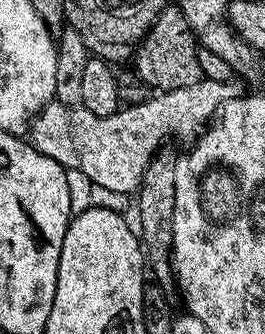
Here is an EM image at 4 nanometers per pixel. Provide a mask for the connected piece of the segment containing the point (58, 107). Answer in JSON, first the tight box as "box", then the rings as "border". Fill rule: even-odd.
{"box":[30,78,241,196],"border":[[[203,78],[194,85],[186,85],[186,89],[153,94],[153,99],[136,103],[133,107],[125,106],[110,117],[98,117],[84,107],[67,107],[53,101],[31,120],[30,142],[69,172],[81,171],[90,182],[116,195],[131,196],[140,190],[146,165],[150,165],[166,141],[172,141],[168,139],[181,139],[184,145],[199,139],[220,108],[228,100],[237,98],[241,91],[236,81],[223,83]]]}

